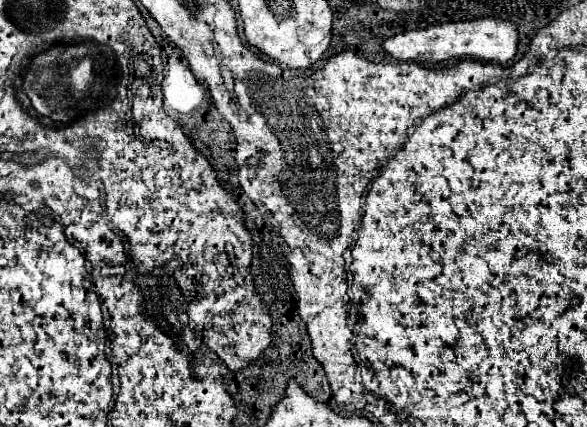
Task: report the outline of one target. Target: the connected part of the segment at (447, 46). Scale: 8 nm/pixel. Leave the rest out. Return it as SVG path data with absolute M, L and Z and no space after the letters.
M476 18L468 22L448 22L428 26L424 30L412 30L404 34L396 34L384 40L384 50L392 54L396 60L404 62L446 62L446 60L462 60L474 58L482 62L498 62L506 64L516 56L518 50L518 26L500 18Z

